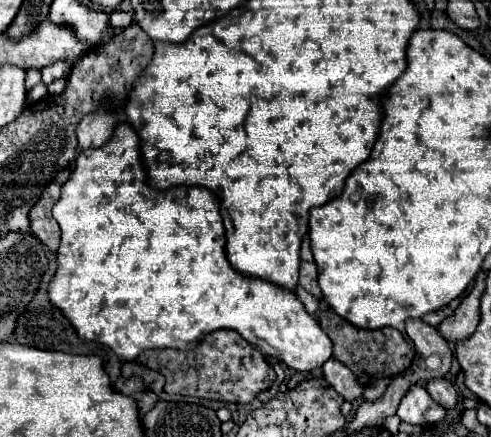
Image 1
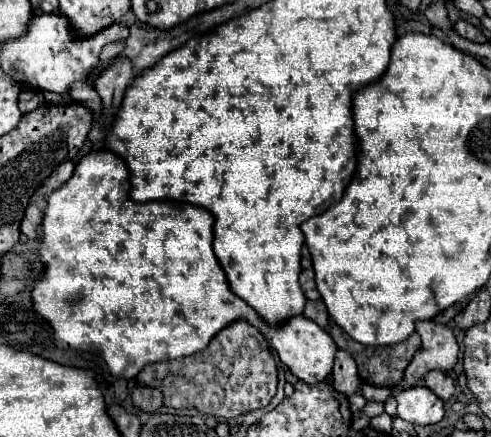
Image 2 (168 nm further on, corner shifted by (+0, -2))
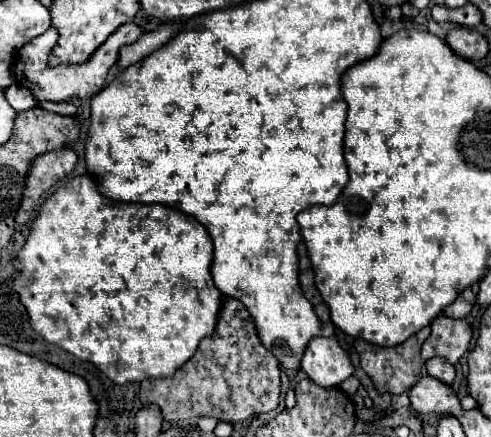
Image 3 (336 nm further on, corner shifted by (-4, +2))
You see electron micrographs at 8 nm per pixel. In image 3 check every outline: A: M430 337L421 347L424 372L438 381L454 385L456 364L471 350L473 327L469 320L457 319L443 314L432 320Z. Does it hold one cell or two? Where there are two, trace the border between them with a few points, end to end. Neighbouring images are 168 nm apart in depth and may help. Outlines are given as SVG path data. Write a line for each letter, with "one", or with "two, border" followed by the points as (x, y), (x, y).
A: two, border (425, 363), (435, 355), (440, 355), (453, 365)

